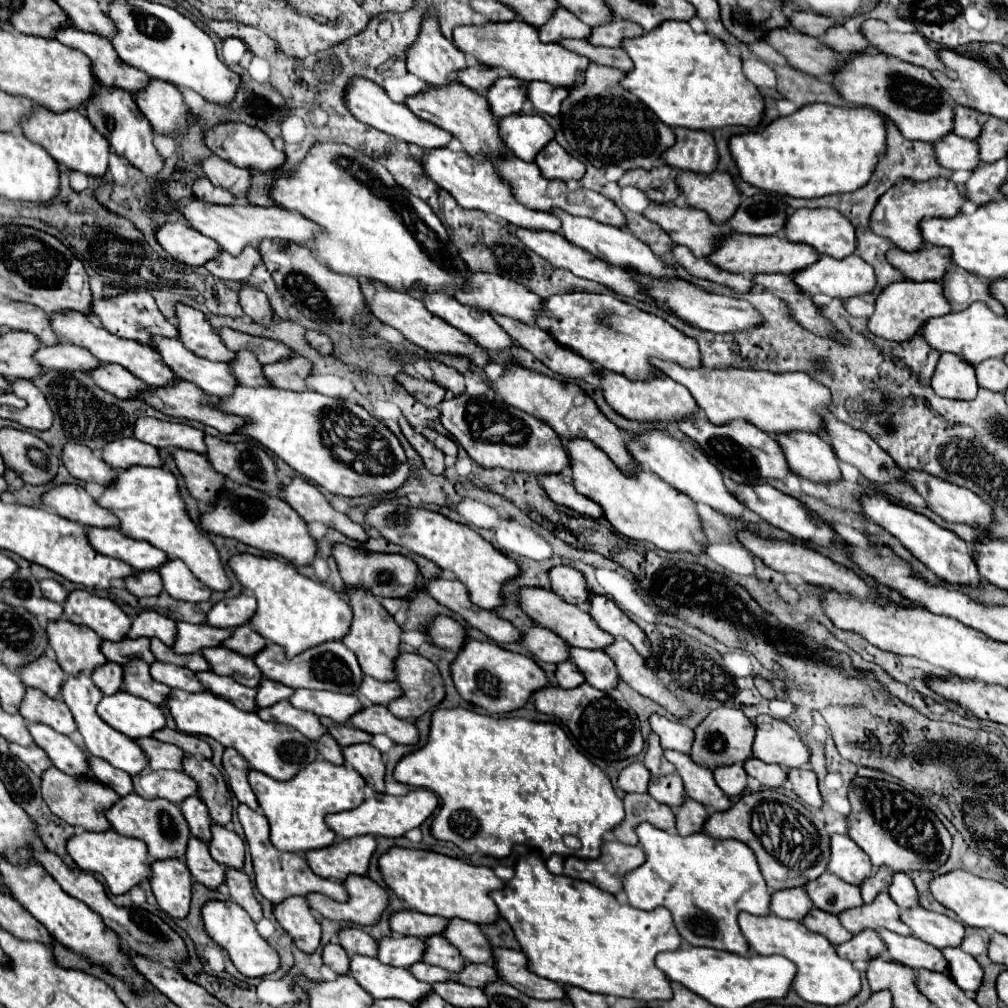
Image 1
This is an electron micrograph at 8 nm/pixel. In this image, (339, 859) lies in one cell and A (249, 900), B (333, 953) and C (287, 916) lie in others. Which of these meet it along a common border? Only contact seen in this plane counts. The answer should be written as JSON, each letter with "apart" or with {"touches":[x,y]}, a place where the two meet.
{"A":"apart","B":"apart","C":"apart"}

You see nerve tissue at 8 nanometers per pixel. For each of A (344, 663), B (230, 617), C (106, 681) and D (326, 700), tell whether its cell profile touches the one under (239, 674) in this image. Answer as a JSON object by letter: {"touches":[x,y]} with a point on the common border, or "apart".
{"A":{"touches":[258,667]},"B":"apart","C":"apart","D":"apart"}

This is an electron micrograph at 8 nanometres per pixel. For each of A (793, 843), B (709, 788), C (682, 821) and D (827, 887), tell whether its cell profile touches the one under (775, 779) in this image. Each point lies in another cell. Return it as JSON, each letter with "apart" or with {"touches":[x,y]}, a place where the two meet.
{"A":{"touches":[772,789]},"B":"apart","C":"apart","D":"apart"}

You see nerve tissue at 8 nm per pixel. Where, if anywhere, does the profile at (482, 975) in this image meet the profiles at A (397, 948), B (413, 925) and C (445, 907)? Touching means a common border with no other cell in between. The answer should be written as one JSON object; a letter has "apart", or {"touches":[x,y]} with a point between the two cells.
{"A":"apart","B":"apart","C":"apart"}

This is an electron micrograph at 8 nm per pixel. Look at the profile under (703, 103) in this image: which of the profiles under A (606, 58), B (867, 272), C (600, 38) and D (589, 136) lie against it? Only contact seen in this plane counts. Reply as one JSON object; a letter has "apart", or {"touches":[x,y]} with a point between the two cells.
{"A":{"touches":[630,57]},"B":"apart","C":{"touches":[631,37]},"D":{"touches":[643,103]}}

